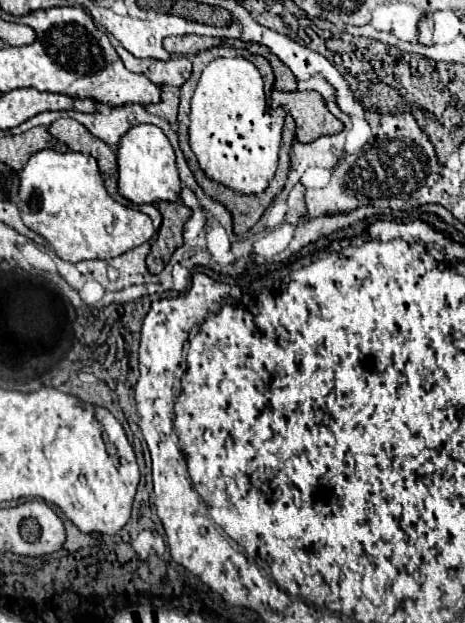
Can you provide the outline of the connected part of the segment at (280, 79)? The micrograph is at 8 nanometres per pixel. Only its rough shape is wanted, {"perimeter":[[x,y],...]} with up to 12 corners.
{"perimeter":[[269,49],[259,53],[271,63],[277,91],[295,91],[291,69],[281,63]]}

